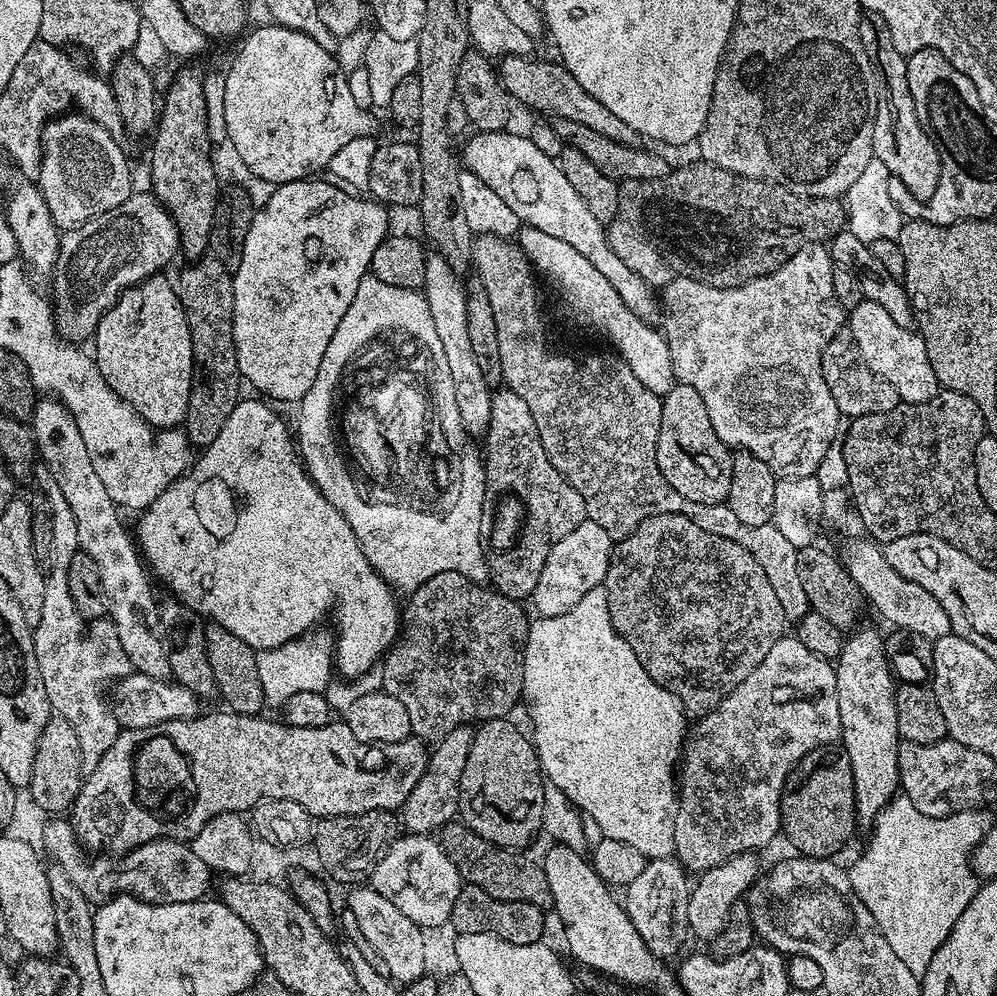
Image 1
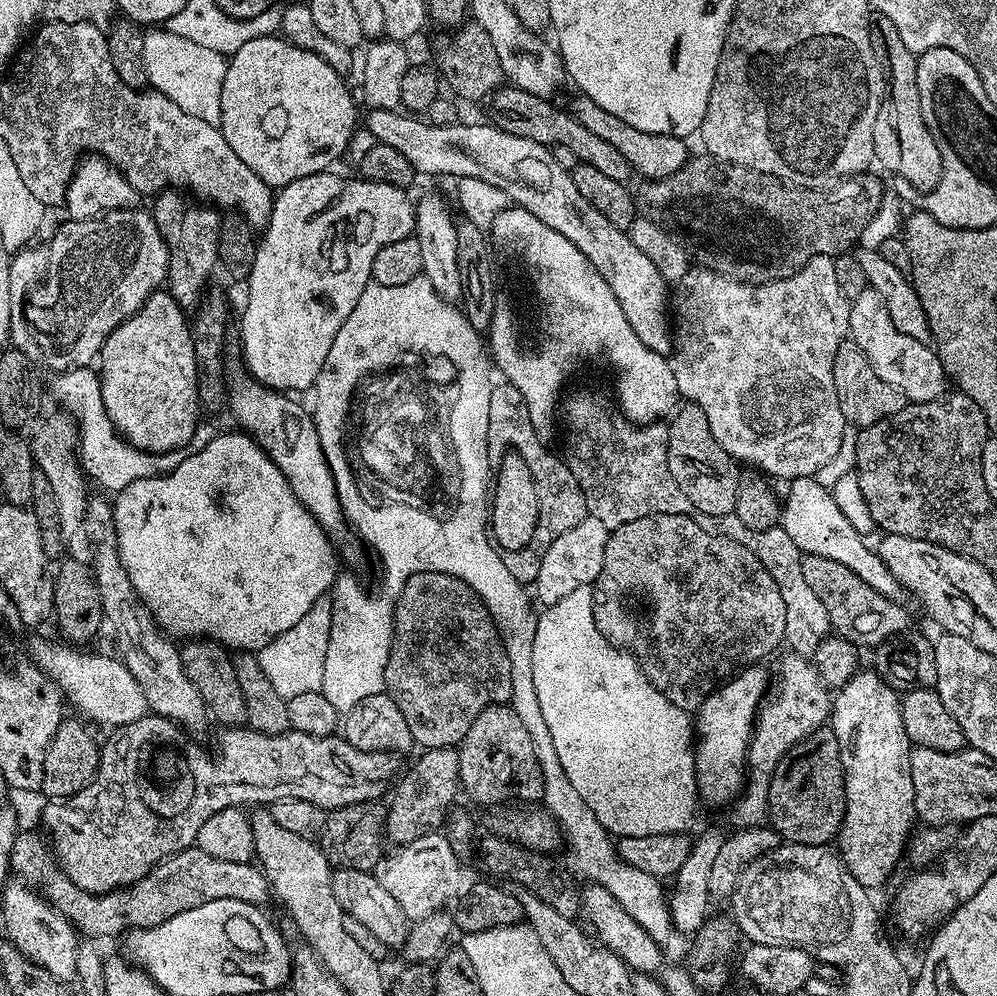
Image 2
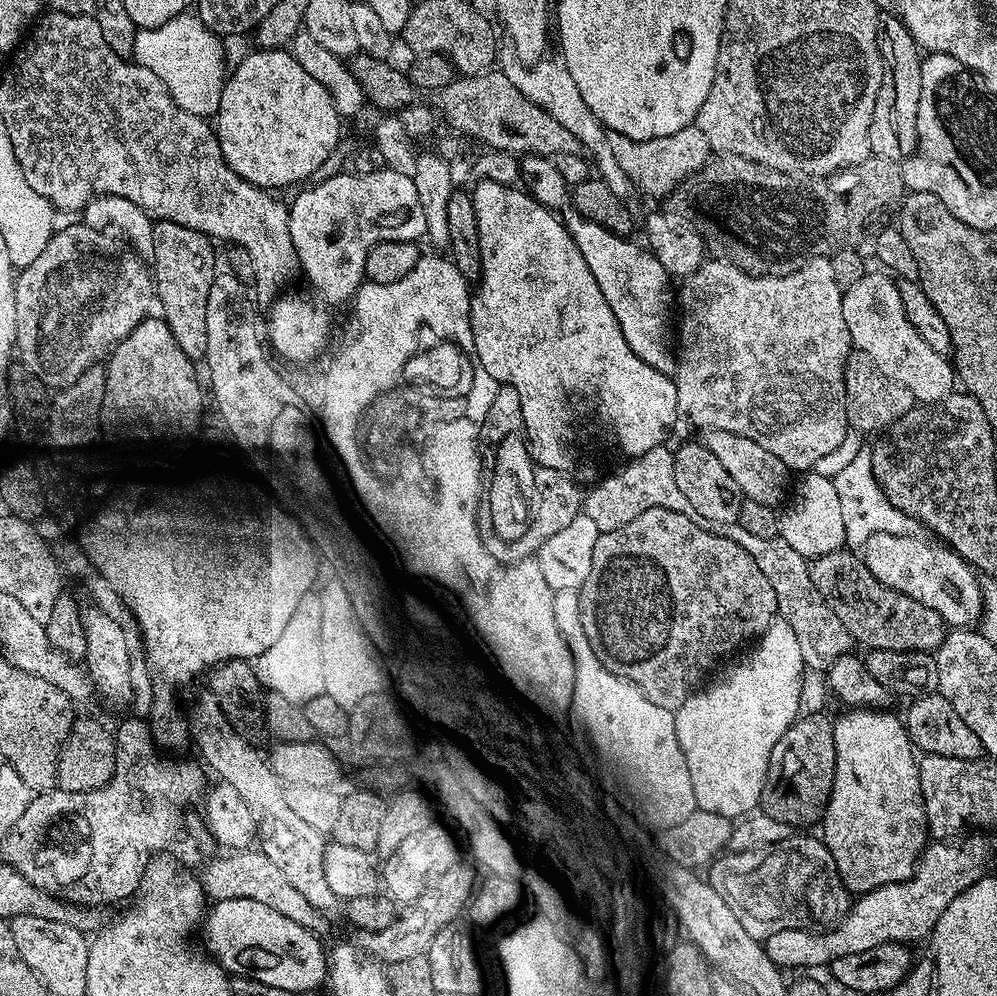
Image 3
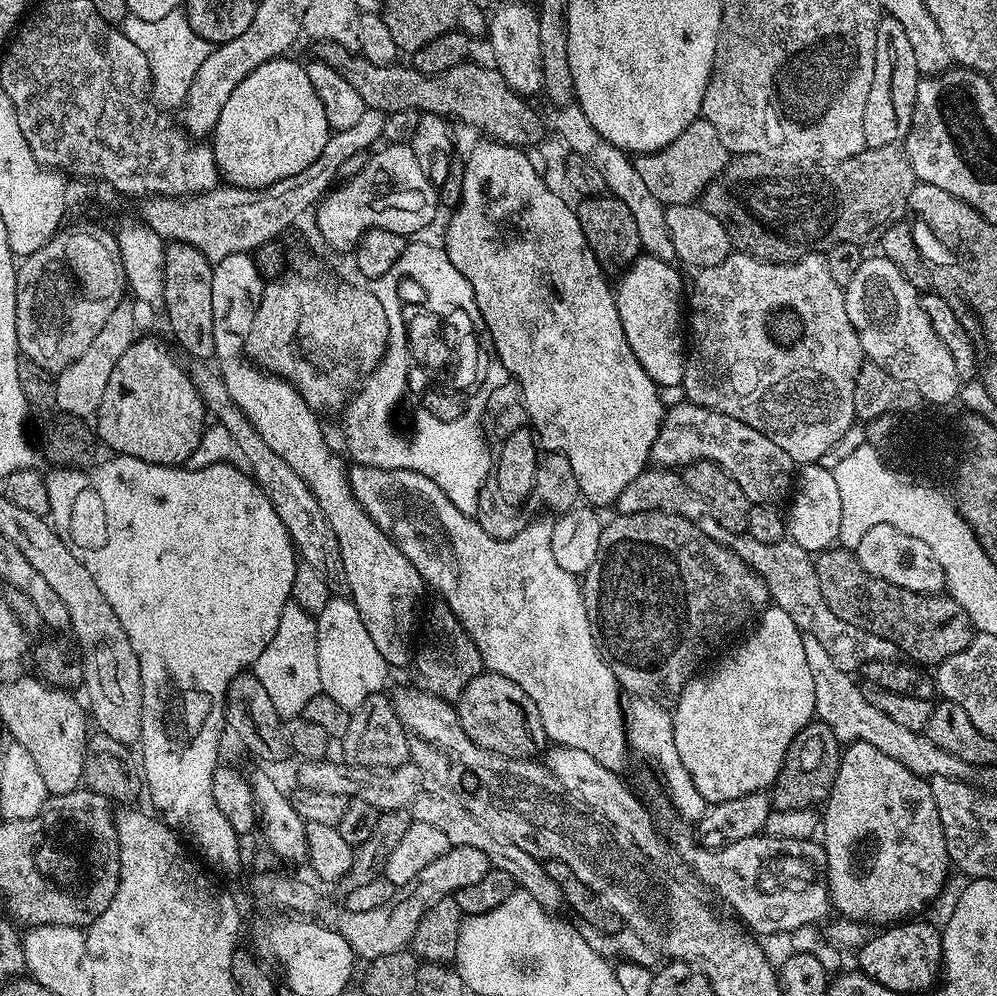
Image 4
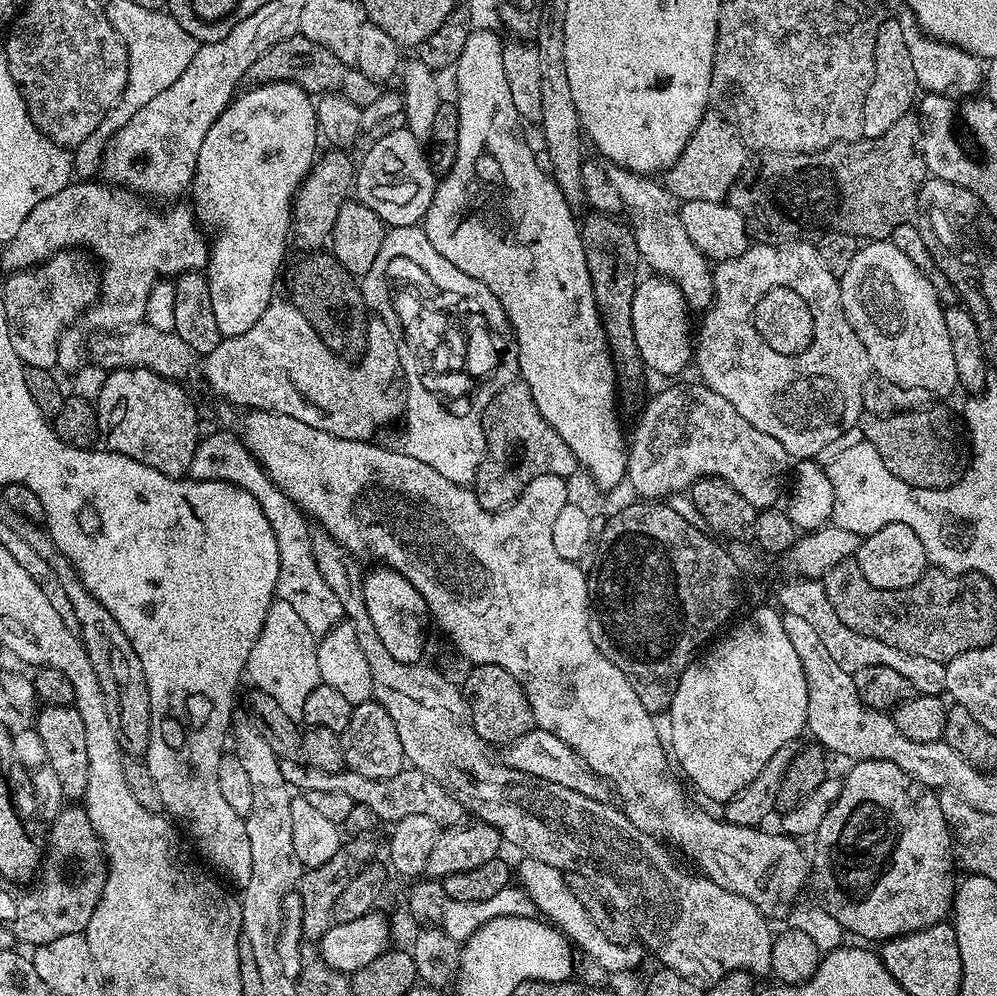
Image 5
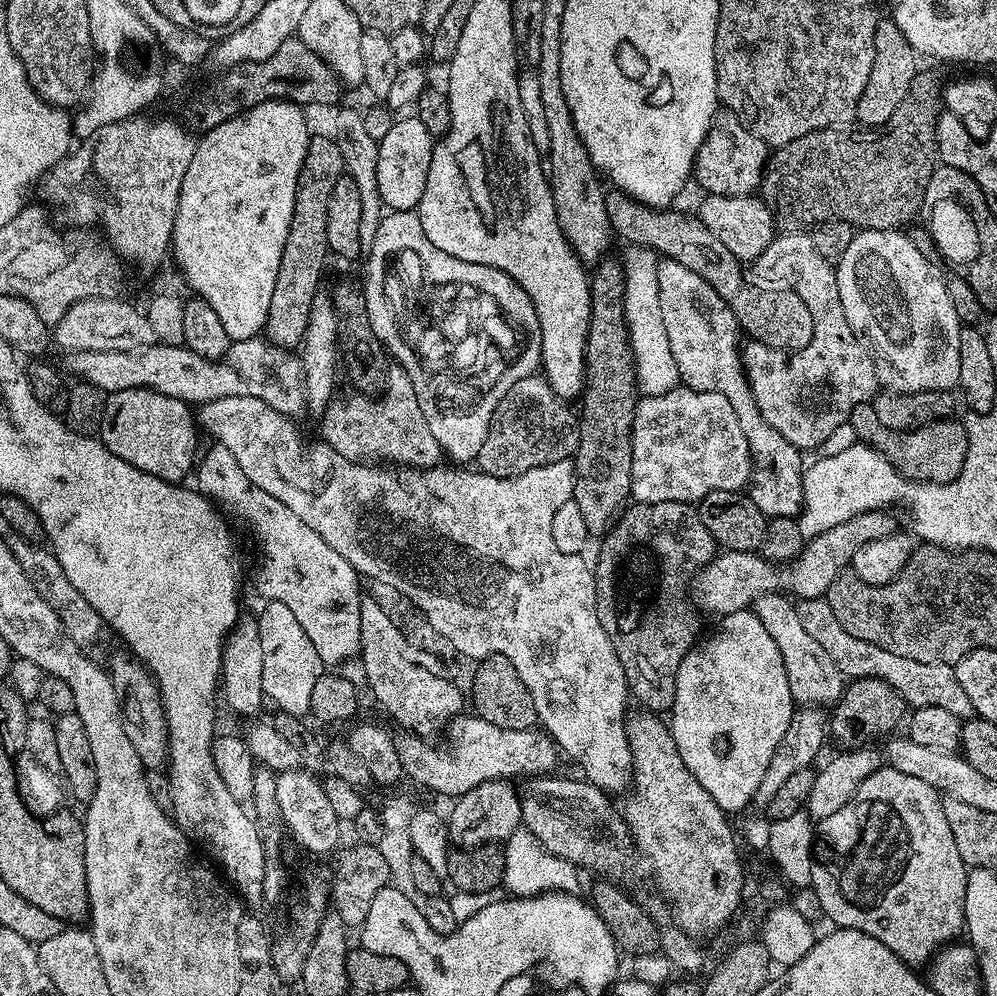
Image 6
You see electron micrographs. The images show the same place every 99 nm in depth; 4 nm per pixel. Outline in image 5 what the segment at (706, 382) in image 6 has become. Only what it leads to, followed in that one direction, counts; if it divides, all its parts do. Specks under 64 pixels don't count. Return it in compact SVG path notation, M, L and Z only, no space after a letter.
M608 164L606 178L614 185L614 190L624 200L624 207L630 217L632 232L638 242L640 259L648 264L657 276L664 276L667 280L674 280L684 295L689 309L707 310L712 304L712 270L713 265L708 257L701 254L698 246L690 242L686 230L680 221L678 201L671 196L659 179L648 174L631 172L617 164Z

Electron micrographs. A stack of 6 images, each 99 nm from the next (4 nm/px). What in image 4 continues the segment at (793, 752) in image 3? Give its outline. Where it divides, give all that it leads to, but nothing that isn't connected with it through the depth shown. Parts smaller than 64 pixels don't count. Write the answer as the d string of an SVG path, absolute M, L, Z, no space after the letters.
M813 718L802 730L798 730L794 742L790 742L790 750L786 750L782 770L778 770L778 778L770 789L773 808L802 810L823 805L834 786L841 755L842 741L836 737L834 730L830 730L830 726L823 724L819 718Z

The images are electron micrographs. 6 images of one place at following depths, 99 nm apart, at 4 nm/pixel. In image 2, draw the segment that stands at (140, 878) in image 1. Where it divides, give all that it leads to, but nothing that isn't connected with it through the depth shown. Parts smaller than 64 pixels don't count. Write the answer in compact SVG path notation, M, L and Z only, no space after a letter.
M38 830L19 831L16 834L11 851L11 868L13 873L21 875L19 877L23 881L40 887L48 903L55 906L84 938L120 938L129 930L153 928L166 922L166 918L174 918L174 914L182 914L182 910L194 910L194 906L218 902L218 898L234 898L238 902L257 906L267 905L267 900L270 900L268 879L255 863L222 862L222 858L210 858L210 854L195 846L154 866L150 874L128 888L113 892L87 892L74 886L60 867L49 841Z

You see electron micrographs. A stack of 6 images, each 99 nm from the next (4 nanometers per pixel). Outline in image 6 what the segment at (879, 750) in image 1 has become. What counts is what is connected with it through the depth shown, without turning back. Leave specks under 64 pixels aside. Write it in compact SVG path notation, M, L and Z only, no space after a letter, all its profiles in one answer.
M882 766L862 786L858 786L855 797L838 810L838 814L830 814L830 818L819 821L814 828L814 843L812 846L812 886L821 903L821 910L825 917L833 920L836 928L853 928L862 930L862 934L870 934L870 938L878 938L904 964L909 966L927 965L932 957L944 947L953 943L958 934L965 931L964 899L966 898L966 878L969 865L964 863L962 854L958 854L958 845L954 843L954 834L950 831L950 822L946 822L946 810L941 793L934 786L922 782L922 778L913 778L911 774L902 774L902 770Z

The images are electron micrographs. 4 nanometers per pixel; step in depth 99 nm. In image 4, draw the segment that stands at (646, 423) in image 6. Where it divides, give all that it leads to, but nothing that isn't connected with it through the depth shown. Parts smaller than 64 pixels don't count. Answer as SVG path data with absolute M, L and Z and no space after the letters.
M691 402L683 403L667 409L658 438L654 438L650 459L653 465L680 470L696 460L709 460L742 486L742 494L753 505L779 505L779 500L793 491L794 465L782 446L774 446L766 434L738 418Z

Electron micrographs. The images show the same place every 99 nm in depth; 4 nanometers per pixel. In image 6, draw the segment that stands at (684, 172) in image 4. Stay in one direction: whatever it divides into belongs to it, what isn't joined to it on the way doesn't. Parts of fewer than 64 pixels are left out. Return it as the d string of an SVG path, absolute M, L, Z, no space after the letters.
M721 107L710 122L710 130L696 155L694 180L709 196L746 196L759 189L770 155L769 145L741 124L729 108Z

